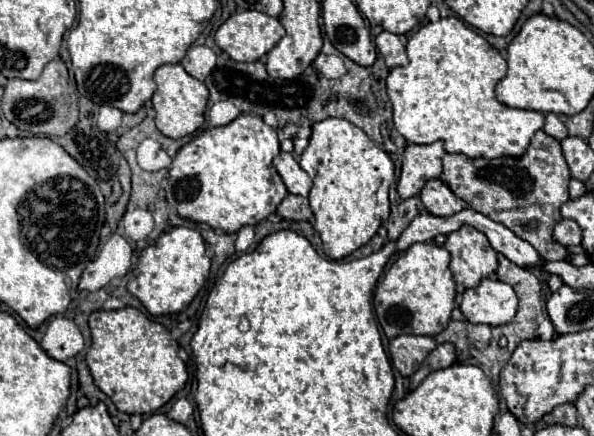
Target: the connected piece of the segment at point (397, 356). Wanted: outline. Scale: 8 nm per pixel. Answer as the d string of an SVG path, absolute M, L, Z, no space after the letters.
M400 335L390 341L390 359L394 367L404 375L410 377L418 365L426 359L426 355L436 347L434 337L422 335Z

